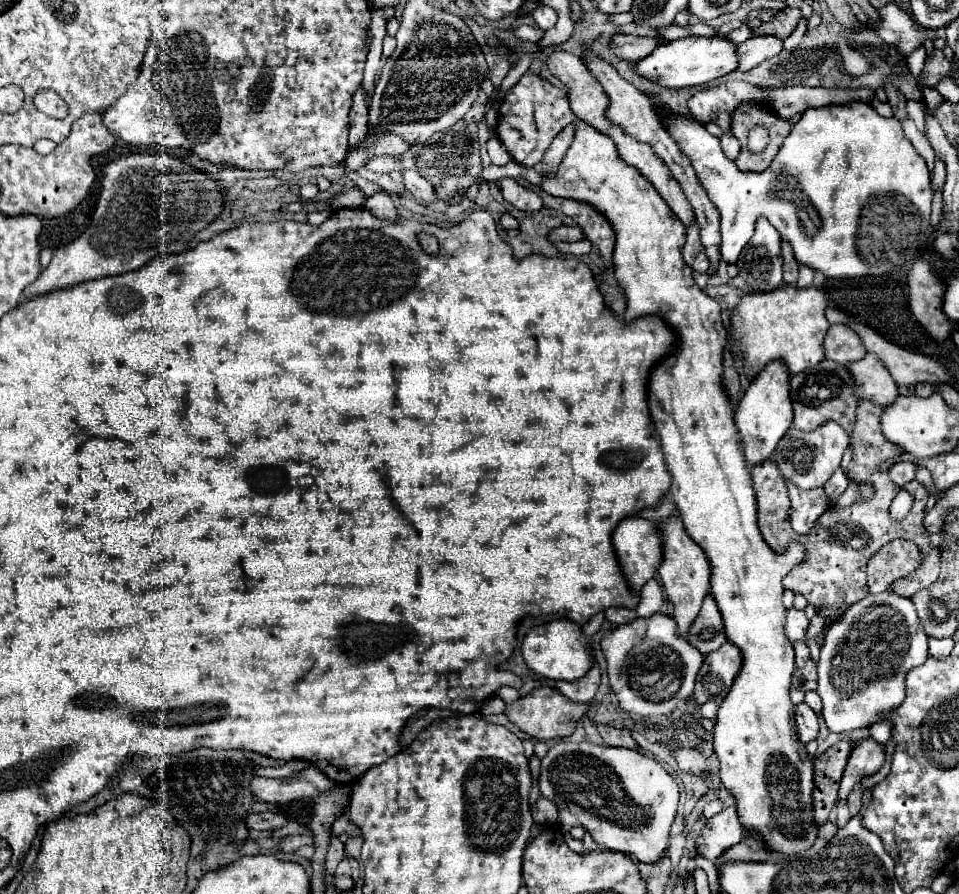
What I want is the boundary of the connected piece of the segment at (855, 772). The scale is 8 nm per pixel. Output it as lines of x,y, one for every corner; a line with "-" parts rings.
872,738
856,740
854,750
850,750
850,758
846,762
846,770
840,780
840,798
848,798
854,784
860,782
864,776
876,774
884,764
884,746
878,746

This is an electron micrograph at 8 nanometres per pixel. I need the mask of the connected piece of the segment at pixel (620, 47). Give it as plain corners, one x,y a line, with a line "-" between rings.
616,34
616,36
610,40
610,50
612,50
618,58
622,58
622,60
626,60
626,62
638,62
640,58
644,58
646,54
650,54
656,44
658,44
658,40
654,40
654,38

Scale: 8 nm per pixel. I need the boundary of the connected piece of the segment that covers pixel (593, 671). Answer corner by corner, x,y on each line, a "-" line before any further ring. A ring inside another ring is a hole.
596,660
594,666
578,682
556,682
556,688
572,702
590,702
598,686
600,686
600,666

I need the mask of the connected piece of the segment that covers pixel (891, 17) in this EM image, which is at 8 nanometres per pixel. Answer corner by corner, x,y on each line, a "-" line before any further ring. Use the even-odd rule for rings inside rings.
888,4
886,8
878,10
880,14
880,26
878,26
878,36
894,46
902,58
908,58
910,52
918,50
924,46
926,40
932,40
936,36
936,30
926,30
914,22
914,18
898,8
896,4

